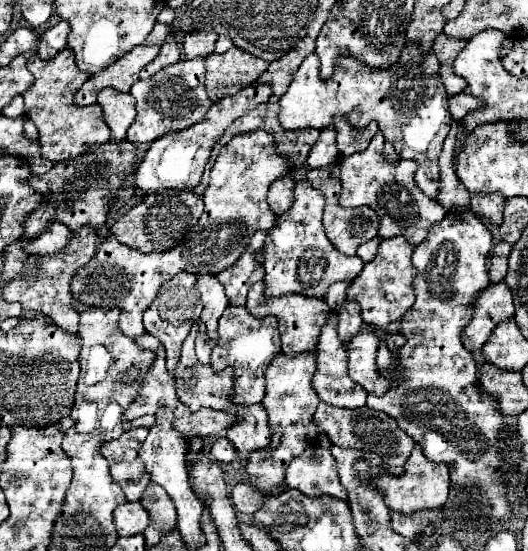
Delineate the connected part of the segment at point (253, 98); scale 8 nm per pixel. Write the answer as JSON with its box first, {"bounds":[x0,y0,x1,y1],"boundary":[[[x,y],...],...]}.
{"bounds":[133,85,271,195],"boundary":[[[251,85],[241,89],[241,93],[233,97],[223,97],[221,101],[215,101],[213,107],[205,113],[203,121],[197,125],[177,131],[177,133],[165,133],[157,141],[153,141],[143,155],[143,161],[139,169],[133,175],[133,187],[137,195],[149,195],[149,193],[161,193],[163,189],[195,189],[203,177],[203,169],[207,165],[207,159],[211,155],[213,145],[221,139],[225,129],[247,111],[255,109],[257,105],[269,101],[271,89],[269,85]]]}

